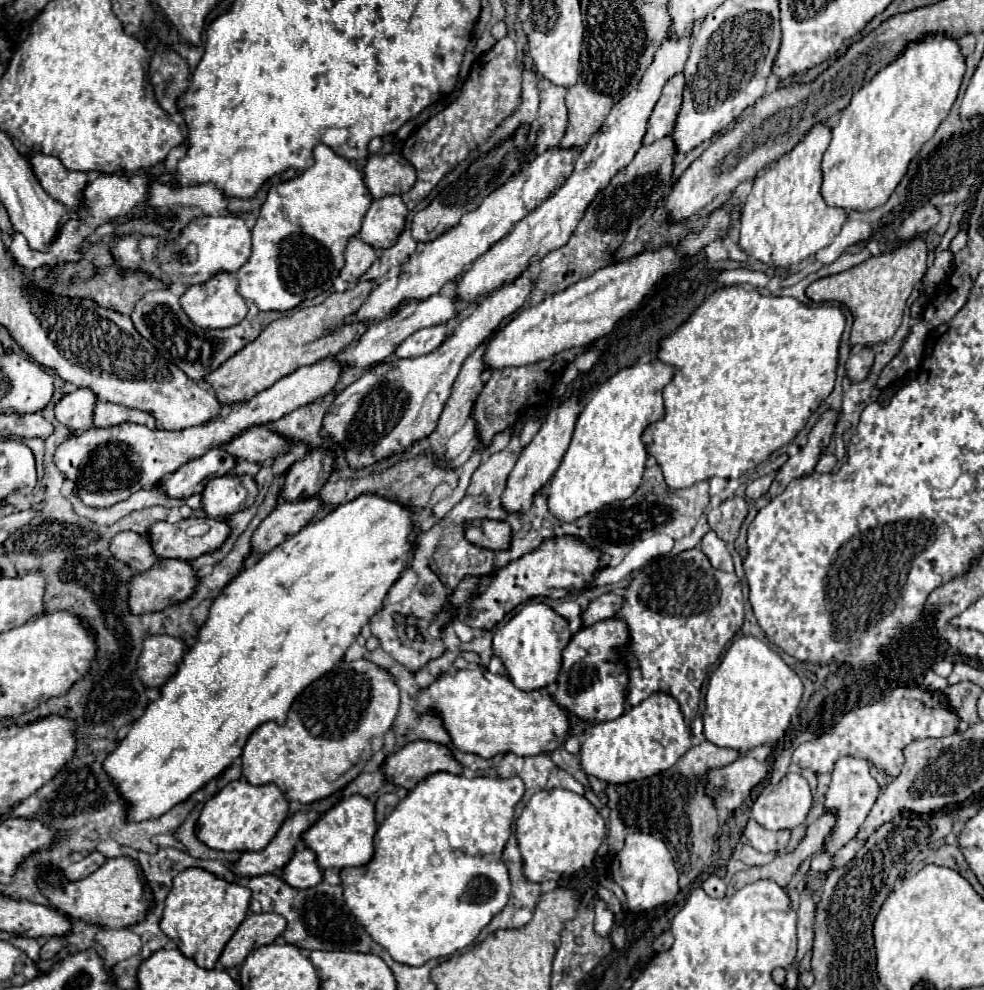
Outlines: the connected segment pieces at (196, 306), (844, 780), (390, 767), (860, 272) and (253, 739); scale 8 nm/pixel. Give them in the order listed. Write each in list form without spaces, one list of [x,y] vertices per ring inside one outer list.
[[[227,272],[213,276],[205,284],[197,284],[197,286],[189,288],[181,296],[181,308],[185,310],[185,314],[189,316],[189,320],[195,326],[207,328],[207,330],[223,330],[223,328],[237,326],[243,322],[243,318],[247,314],[247,302],[237,292],[237,276],[227,274]]]
[[[845,756],[841,758],[831,774],[831,784],[829,784],[829,792],[827,792],[827,800],[825,800],[825,810],[833,810],[837,812],[837,824],[835,824],[835,832],[831,836],[831,844],[827,846],[827,850],[817,856],[815,860],[811,860],[811,872],[805,876],[805,880],[813,880],[813,876],[817,872],[829,872],[831,866],[831,854],[841,848],[843,844],[847,844],[861,828],[861,824],[865,822],[869,810],[873,808],[877,796],[881,794],[881,786],[879,782],[869,774],[869,764],[863,758],[855,758],[855,756]]]
[[[415,740],[389,754],[383,762],[383,772],[391,784],[409,792],[425,776],[433,772],[461,774],[461,766],[455,762],[447,746],[427,740]]]
[[[921,238],[911,240],[905,246],[895,248],[889,254],[873,256],[871,260],[813,282],[807,288],[807,296],[813,302],[839,302],[845,304],[853,314],[853,330],[851,330],[851,346],[875,348],[893,338],[895,330],[901,324],[901,316],[905,310],[909,294],[915,284],[923,280],[927,270],[927,246]]]
[[[355,660],[349,664],[339,662],[331,672],[315,680],[297,696],[283,726],[267,722],[249,736],[241,754],[243,776],[249,784],[279,786],[279,790],[285,794],[289,802],[299,802],[307,806],[317,800],[323,800],[347,786],[357,774],[363,772],[367,760],[377,750],[381,750],[383,736],[391,728],[397,710],[399,688],[393,682],[393,676],[389,676],[389,672],[367,660]]]

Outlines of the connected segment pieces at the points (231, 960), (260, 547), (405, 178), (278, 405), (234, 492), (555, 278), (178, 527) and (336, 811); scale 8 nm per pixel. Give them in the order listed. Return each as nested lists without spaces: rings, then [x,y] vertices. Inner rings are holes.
[[[249,914],[243,924],[237,928],[233,938],[227,942],[219,962],[225,968],[241,966],[245,956],[253,950],[253,946],[273,944],[287,928],[287,920],[281,914]]]
[[[307,498],[299,502],[279,504],[253,532],[251,536],[251,556],[265,556],[275,546],[295,536],[307,526],[307,522],[321,510],[317,498]]]
[[[375,154],[363,166],[363,182],[373,198],[403,194],[413,186],[415,172],[401,154]]]
[[[331,358],[297,368],[293,374],[281,378],[277,384],[259,392],[249,402],[243,402],[239,410],[221,414],[215,420],[185,430],[149,430],[141,424],[91,428],[65,440],[57,448],[53,462],[67,480],[75,482],[75,494],[85,506],[109,508],[121,500],[127,500],[141,488],[157,486],[157,482],[161,482],[167,474],[173,474],[189,460],[205,456],[211,448],[221,448],[251,426],[267,426],[271,422],[277,422],[295,408],[311,404],[317,398],[329,394],[339,382],[339,372],[341,366],[333,364]]]
[[[225,474],[211,478],[203,490],[203,510],[213,518],[227,518],[249,508],[257,498],[257,484],[251,476]]]
[[[669,136],[649,146],[641,146],[635,158],[631,160],[631,164],[625,166],[621,172],[617,172],[613,180],[609,182],[609,186],[597,194],[593,204],[589,204],[571,240],[565,246],[549,252],[539,262],[541,274],[535,282],[535,288],[545,294],[555,294],[575,284],[577,280],[593,274],[595,270],[609,266],[611,262],[617,262],[619,260],[617,250],[635,240],[637,230],[655,212],[659,198],[669,192],[669,182],[673,172],[673,154],[675,154],[675,148]]]
[[[190,517],[177,522],[177,524],[155,522],[149,528],[147,536],[149,536],[149,542],[151,542],[157,558],[175,558],[175,560],[191,562],[191,560],[199,558],[201,554],[217,550],[225,542],[225,538],[229,536],[229,526],[227,526],[227,522],[219,522],[219,520]]]
[[[359,794],[343,798],[329,812],[325,812],[311,828],[303,832],[303,842],[309,850],[313,850],[319,870],[329,868],[347,868],[347,866],[363,866],[373,856],[373,836],[375,836],[375,808],[369,798]]]

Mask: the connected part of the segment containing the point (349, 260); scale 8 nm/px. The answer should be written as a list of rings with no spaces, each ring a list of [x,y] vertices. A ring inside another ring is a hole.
[[[353,236],[347,244],[347,250],[345,250],[345,266],[341,270],[341,278],[349,284],[355,284],[369,268],[371,264],[375,262],[377,254],[375,250],[365,244],[359,236]]]

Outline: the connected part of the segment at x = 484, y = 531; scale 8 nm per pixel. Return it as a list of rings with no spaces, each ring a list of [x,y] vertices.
[[[497,520],[465,522],[465,538],[481,548],[501,550],[509,546],[509,526]]]

